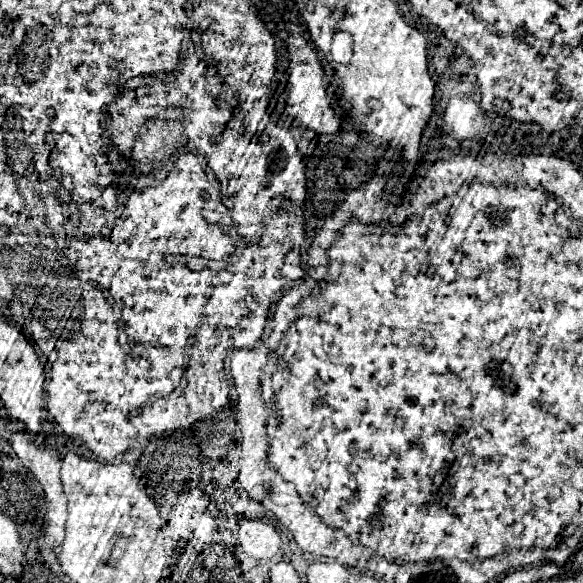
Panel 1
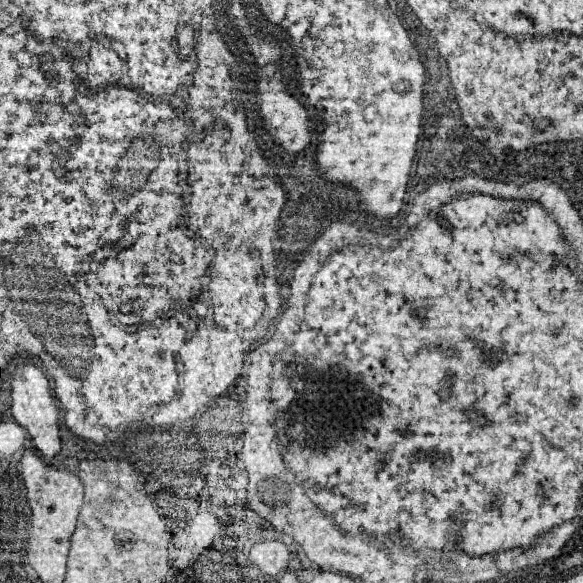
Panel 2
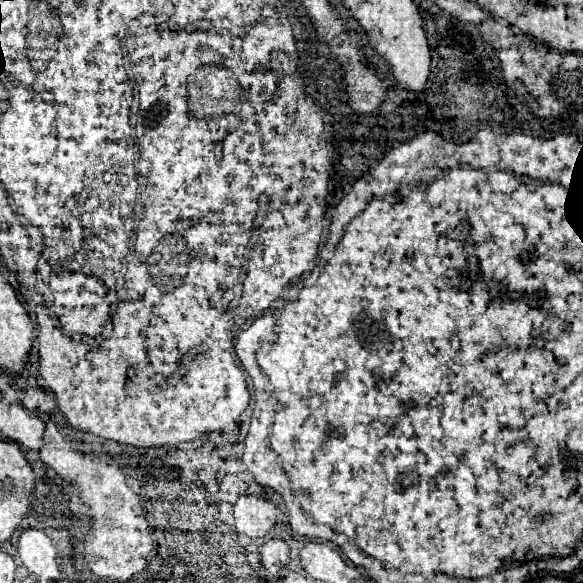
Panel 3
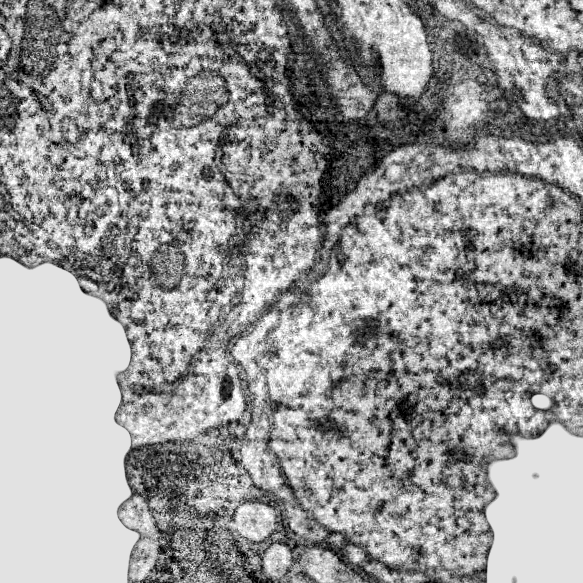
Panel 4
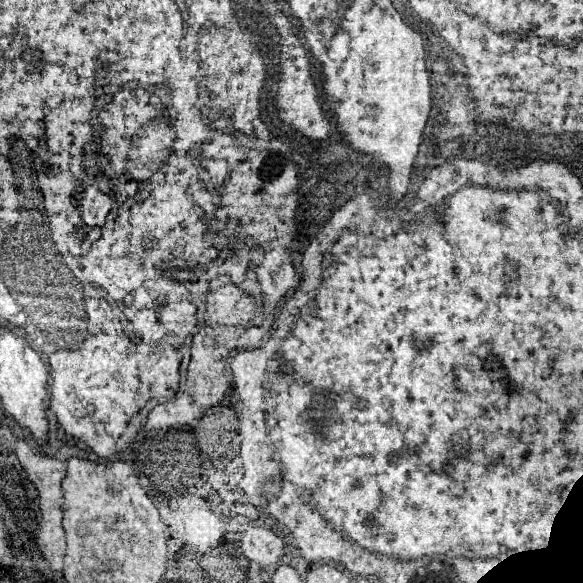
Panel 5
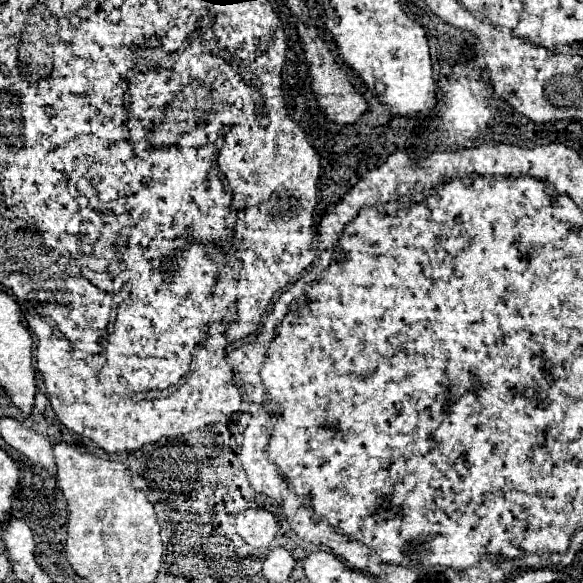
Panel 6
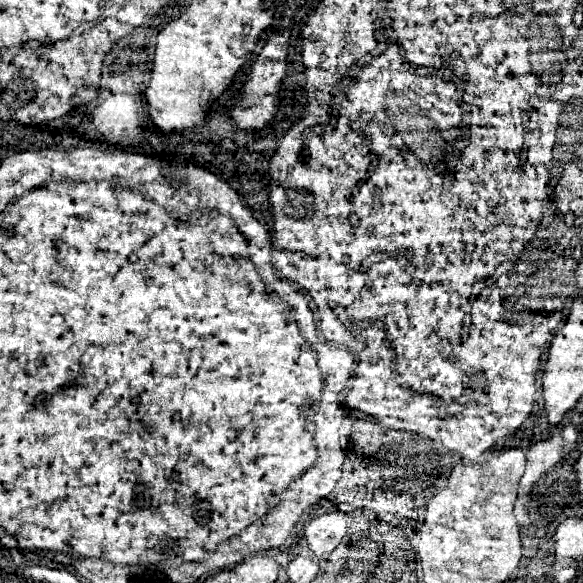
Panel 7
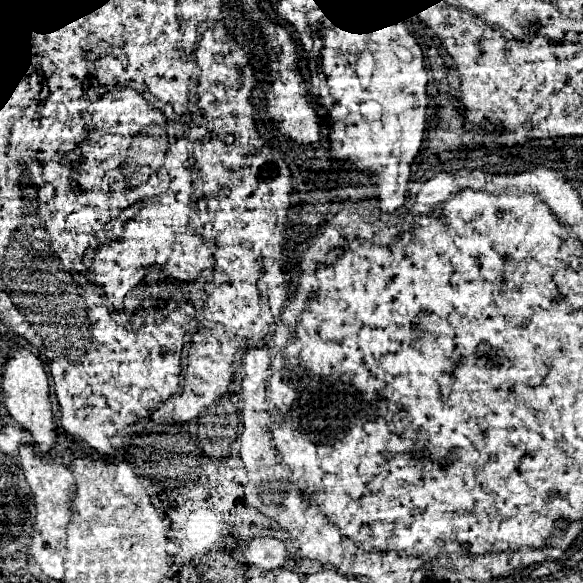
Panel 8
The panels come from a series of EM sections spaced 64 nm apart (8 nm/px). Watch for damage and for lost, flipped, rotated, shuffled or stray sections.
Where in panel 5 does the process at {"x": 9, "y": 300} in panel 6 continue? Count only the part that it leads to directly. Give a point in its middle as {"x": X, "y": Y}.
{"x": 20, "y": 375}

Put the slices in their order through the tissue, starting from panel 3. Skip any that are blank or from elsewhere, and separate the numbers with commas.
3, 4, 6, 7, 1, 5, 8, 2

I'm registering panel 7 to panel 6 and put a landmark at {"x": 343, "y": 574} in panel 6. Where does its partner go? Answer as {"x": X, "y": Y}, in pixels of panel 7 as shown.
{"x": 239, "y": 574}

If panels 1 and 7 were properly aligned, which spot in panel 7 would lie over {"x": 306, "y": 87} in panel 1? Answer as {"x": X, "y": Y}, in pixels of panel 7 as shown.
{"x": 276, "y": 87}

